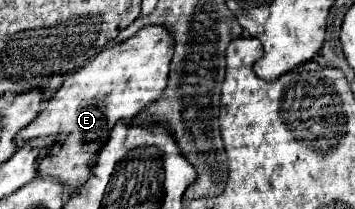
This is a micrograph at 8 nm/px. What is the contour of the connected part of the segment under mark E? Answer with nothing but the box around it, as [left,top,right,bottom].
[17,25,175,189]

